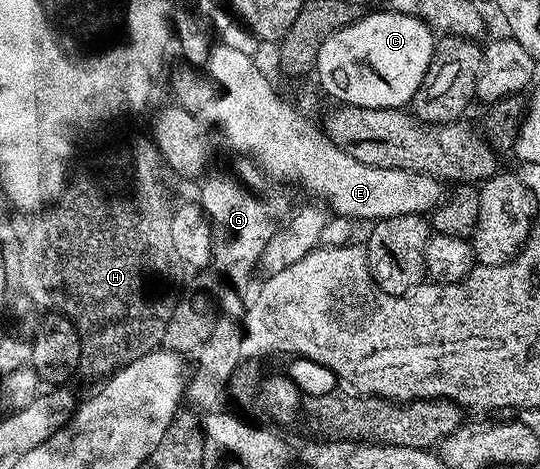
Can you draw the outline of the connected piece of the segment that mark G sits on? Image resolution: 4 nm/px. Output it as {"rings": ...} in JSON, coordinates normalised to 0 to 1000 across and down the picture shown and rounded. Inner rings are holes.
{"rings":[[[402,371],[387,380],[372,397],[370,446],[381,465],[387,467],[391,484],[391,533],[396,533],[394,559],[417,582],[419,597],[430,614],[417,616],[404,625],[404,672],[396,706],[380,727],[380,733],[359,753],[357,768],[363,768],[361,793],[354,797],[352,810],[344,817],[344,855],[354,857],[363,876],[370,881],[407,881],[420,853],[430,821],[433,797],[444,787],[450,772],[448,716],[452,712],[452,678],[457,648],[441,618],[454,616],[469,593],[470,580],[478,574],[487,533],[494,527],[491,514],[491,482],[483,482],[483,439],[476,439],[478,416],[457,409],[456,399],[424,371]]]}

